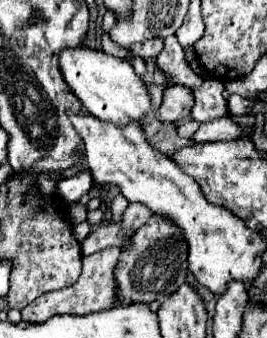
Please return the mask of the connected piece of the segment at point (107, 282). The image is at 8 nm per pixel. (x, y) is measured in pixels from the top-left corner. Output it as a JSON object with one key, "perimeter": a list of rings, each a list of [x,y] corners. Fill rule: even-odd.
{"perimeter":[[[109,246],[101,252],[95,252],[91,256],[85,256],[85,272],[79,276],[79,280],[67,288],[61,288],[57,292],[47,292],[45,296],[39,296],[33,304],[23,308],[23,322],[45,322],[55,314],[75,314],[85,316],[99,310],[113,308],[117,304],[115,300],[115,280],[113,280],[113,268],[121,254],[119,246]]]}

